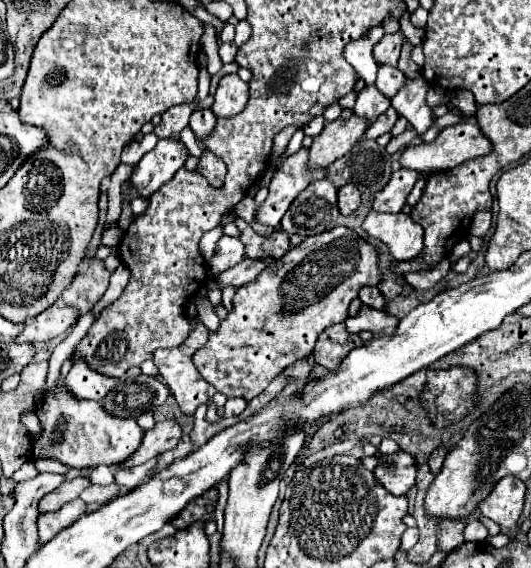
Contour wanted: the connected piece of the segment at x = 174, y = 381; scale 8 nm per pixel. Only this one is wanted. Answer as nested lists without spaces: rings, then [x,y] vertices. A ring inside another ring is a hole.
[[[195,317],[195,319],[197,319],[197,329],[191,331],[189,339],[187,339],[183,345],[179,345],[179,347],[175,347],[175,349],[157,349],[157,351],[153,353],[153,363],[155,363],[155,367],[159,369],[159,377],[169,385],[171,395],[177,399],[177,405],[179,405],[181,413],[185,413],[185,415],[193,415],[195,409],[197,409],[199,405],[203,405],[205,401],[209,401],[209,397],[213,395],[213,385],[207,385],[207,381],[203,381],[203,377],[199,375],[199,371],[197,371],[195,365],[191,363],[193,353],[195,353],[199,347],[203,347],[203,343],[207,341],[207,335],[209,335],[209,331],[207,331],[207,327],[201,323],[201,319],[199,319],[199,317]]]

